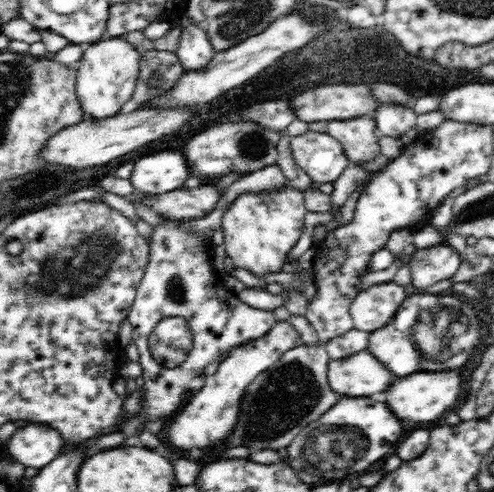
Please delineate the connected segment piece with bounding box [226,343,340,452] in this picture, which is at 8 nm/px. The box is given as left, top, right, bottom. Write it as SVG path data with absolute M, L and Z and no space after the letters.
M322 343L300 345L286 351L269 369L256 375L244 389L239 404L239 413L236 417L232 432L228 434L226 446L244 446L251 452L257 450L278 450L287 447L290 441L300 432L303 426L316 420L326 412L340 395L334 392L327 381L327 366L330 362L329 354Z

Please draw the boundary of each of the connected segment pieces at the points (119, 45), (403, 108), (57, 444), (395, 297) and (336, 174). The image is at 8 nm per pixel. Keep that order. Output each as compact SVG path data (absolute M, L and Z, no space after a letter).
M124 35L114 36L108 40L98 40L84 50L82 58L74 67L77 70L76 93L87 114L86 119L111 117L131 104L136 82L140 75L143 52L138 50Z
M400 103L378 105L372 112L376 132L380 136L399 138L414 128L417 116L412 106Z
M28 423L6 441L15 462L25 468L41 469L61 454L64 445L59 432L40 423Z
M394 282L378 283L366 288L350 306L354 328L369 333L384 328L406 299L404 288Z
M306 131L301 135L293 136L291 148L296 164L304 169L316 184L334 183L340 178L342 172L351 165L342 144L336 138L329 136L328 133Z

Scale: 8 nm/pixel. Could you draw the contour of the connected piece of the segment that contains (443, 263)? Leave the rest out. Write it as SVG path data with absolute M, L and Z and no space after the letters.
M446 244L417 249L407 258L411 283L417 292L426 291L428 288L453 278L458 270L460 259L456 250Z

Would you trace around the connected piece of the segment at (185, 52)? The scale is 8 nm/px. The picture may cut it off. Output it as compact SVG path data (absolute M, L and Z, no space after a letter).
M183 17L176 21L180 27L180 43L176 55L180 63L188 70L200 70L202 66L208 66L213 57L214 46L210 43L205 24L196 24L189 17Z

